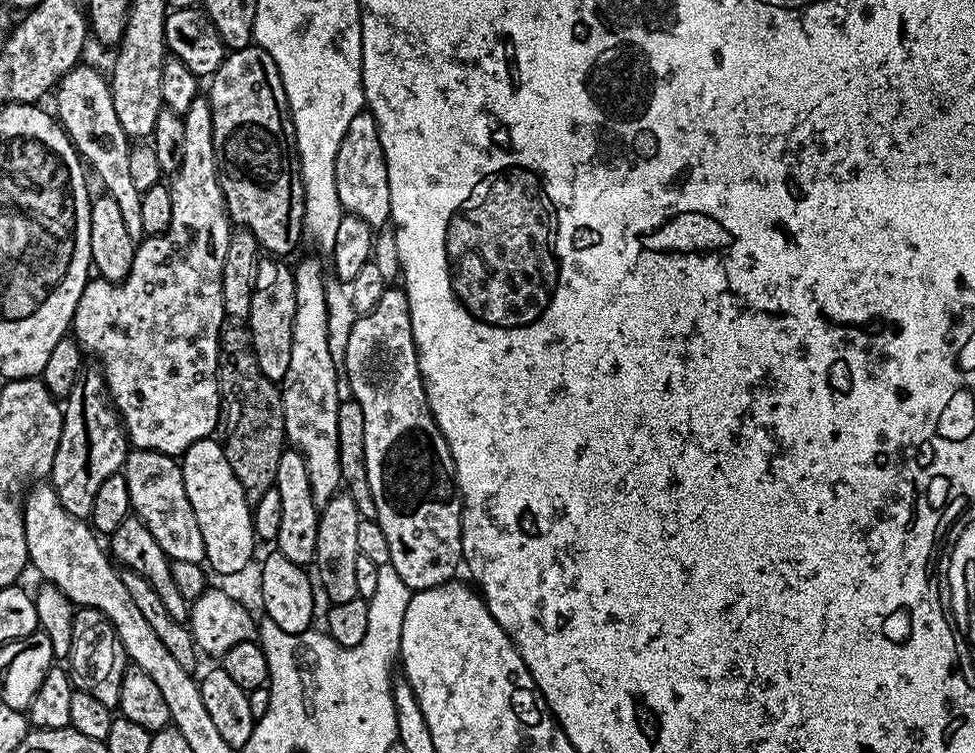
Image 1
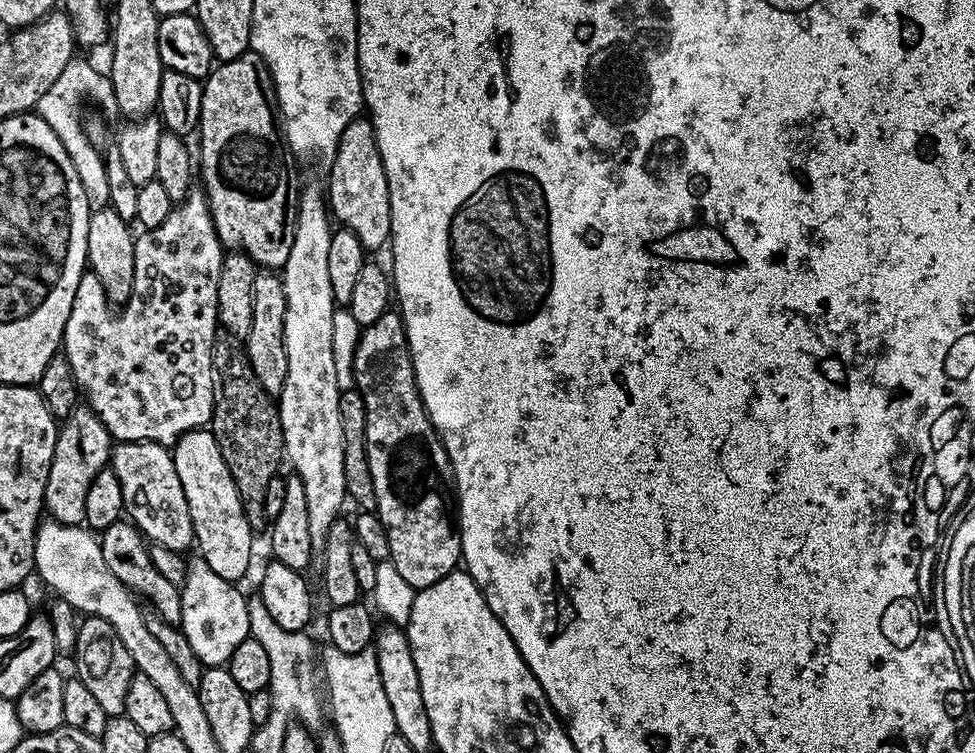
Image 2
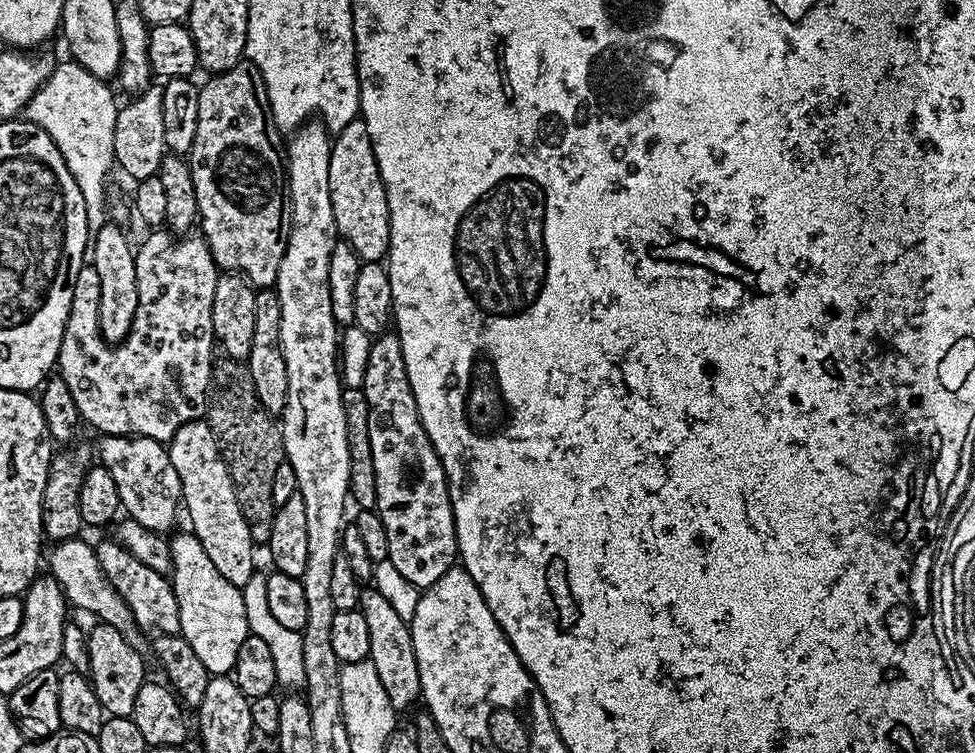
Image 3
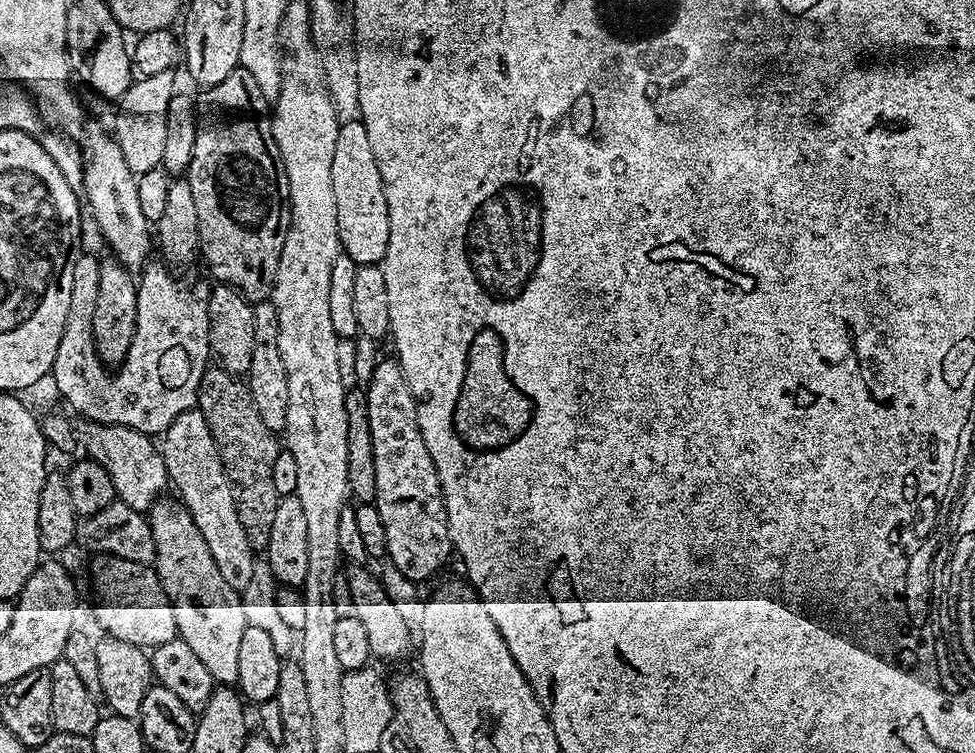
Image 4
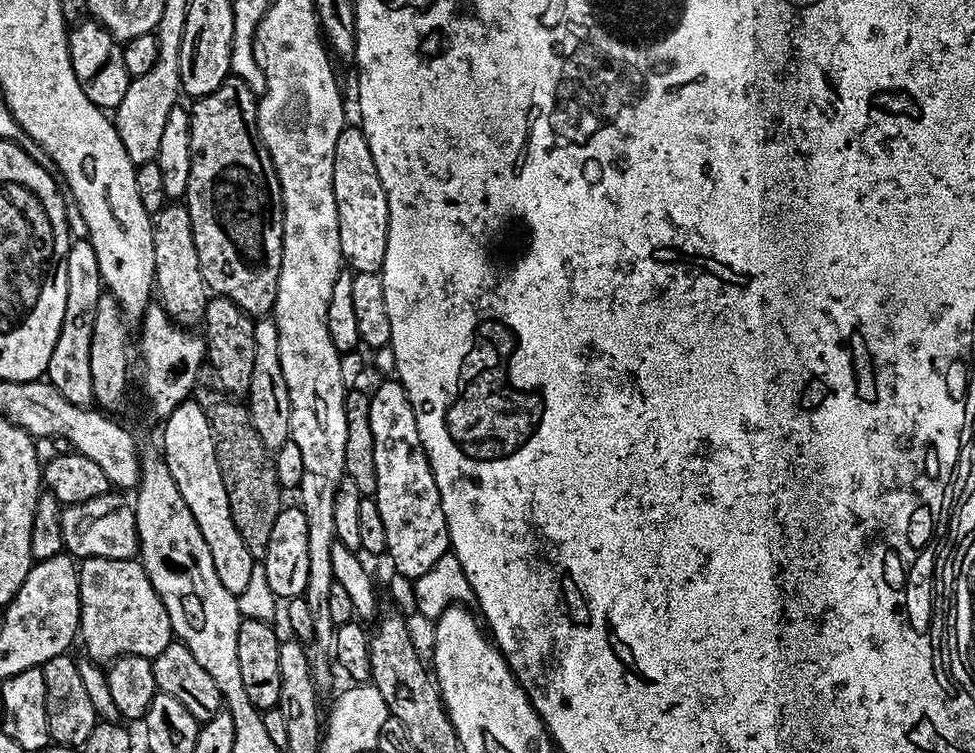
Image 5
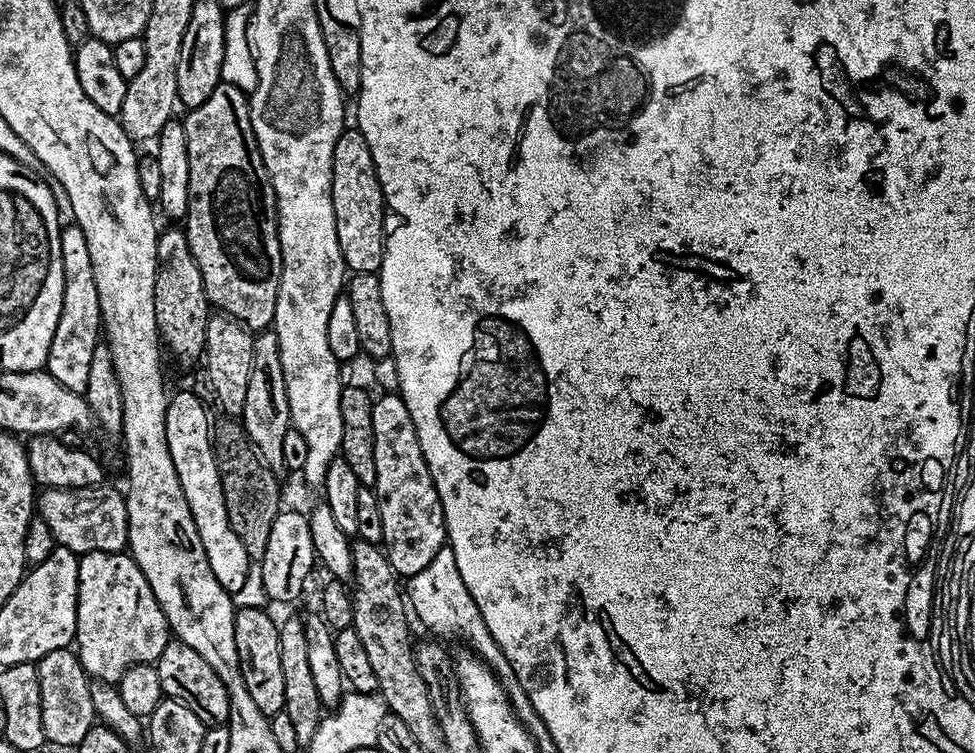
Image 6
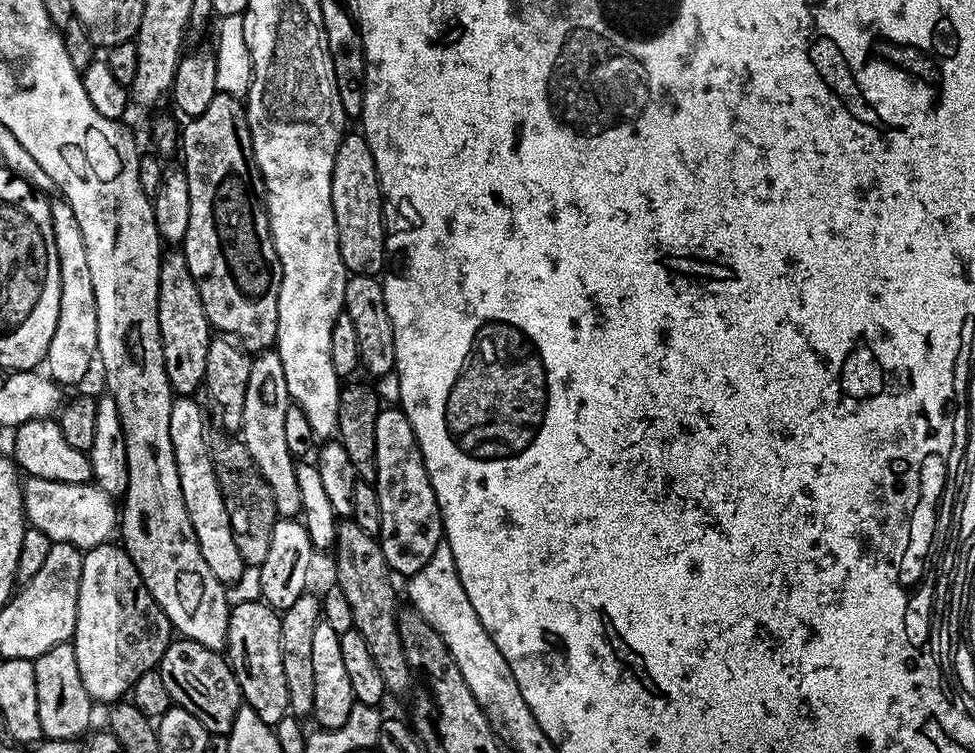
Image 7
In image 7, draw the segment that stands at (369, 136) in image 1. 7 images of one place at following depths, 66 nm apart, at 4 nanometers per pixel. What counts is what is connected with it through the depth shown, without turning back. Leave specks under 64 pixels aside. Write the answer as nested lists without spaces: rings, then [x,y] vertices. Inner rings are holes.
[[[349,131],[340,141],[338,150],[334,154],[334,174],[330,182],[330,198],[334,206],[334,222],[342,262],[353,276],[379,277],[386,268],[386,231],[384,232],[386,201],[380,191],[380,179],[374,166],[374,154],[370,154],[368,140],[359,131]]]

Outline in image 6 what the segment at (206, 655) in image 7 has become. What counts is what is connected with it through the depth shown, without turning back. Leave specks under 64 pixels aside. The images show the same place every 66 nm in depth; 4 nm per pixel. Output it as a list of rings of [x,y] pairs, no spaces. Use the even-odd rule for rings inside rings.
[[[175,638],[169,639],[166,650],[155,662],[156,673],[160,679],[160,691],[167,699],[182,702],[192,711],[198,722],[202,722],[208,728],[218,728],[227,725],[230,714],[230,698],[226,694],[226,686],[218,674],[214,674],[210,662],[198,654],[190,646]]]

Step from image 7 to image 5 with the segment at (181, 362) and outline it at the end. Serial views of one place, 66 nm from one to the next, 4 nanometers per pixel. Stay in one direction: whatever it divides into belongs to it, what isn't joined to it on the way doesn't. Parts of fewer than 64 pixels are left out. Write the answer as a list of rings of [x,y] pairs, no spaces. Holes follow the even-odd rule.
[[[168,202],[165,203],[164,209],[155,213],[152,222],[152,241],[154,242],[154,274],[156,275],[154,292],[158,297],[159,305],[177,324],[199,325],[203,321],[210,293],[202,278],[202,266],[198,266],[198,246],[194,246],[194,230],[190,226],[190,210],[187,203]]]

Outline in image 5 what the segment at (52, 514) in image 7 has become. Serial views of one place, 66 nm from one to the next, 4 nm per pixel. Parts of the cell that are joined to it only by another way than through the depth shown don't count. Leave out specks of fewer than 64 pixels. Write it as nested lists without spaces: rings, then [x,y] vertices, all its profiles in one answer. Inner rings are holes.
[[[110,490],[98,498],[86,502],[69,504],[60,509],[60,525],[64,547],[73,557],[114,558],[115,560],[133,559],[140,551],[136,509],[128,504],[115,491]]]

